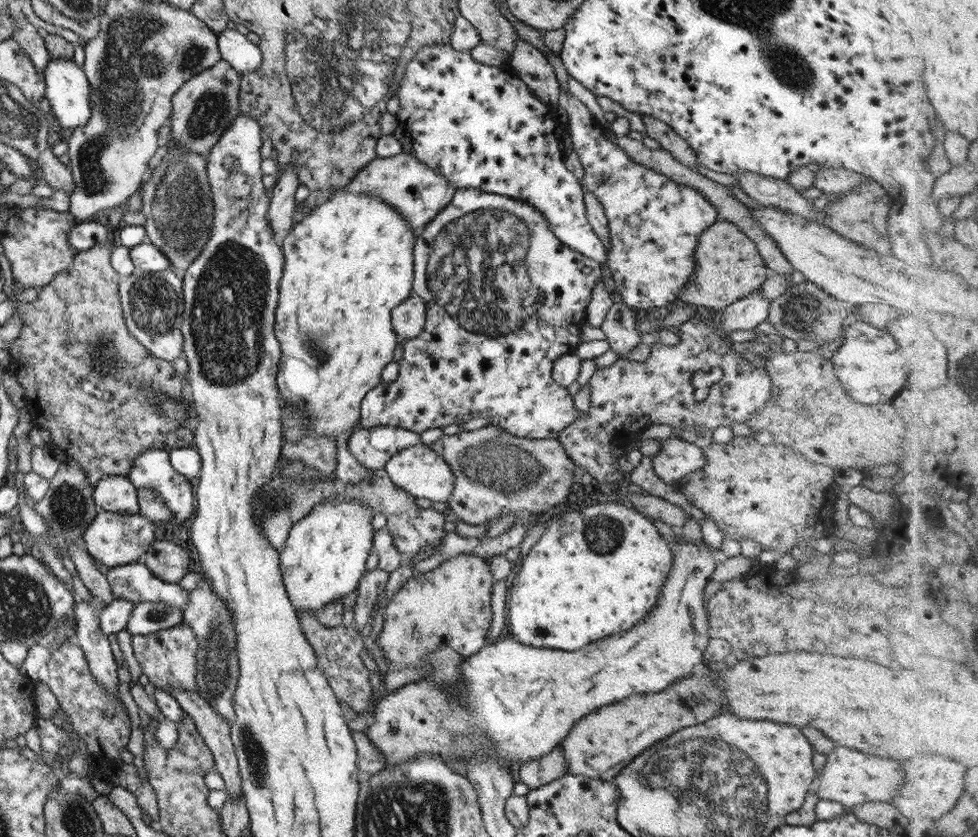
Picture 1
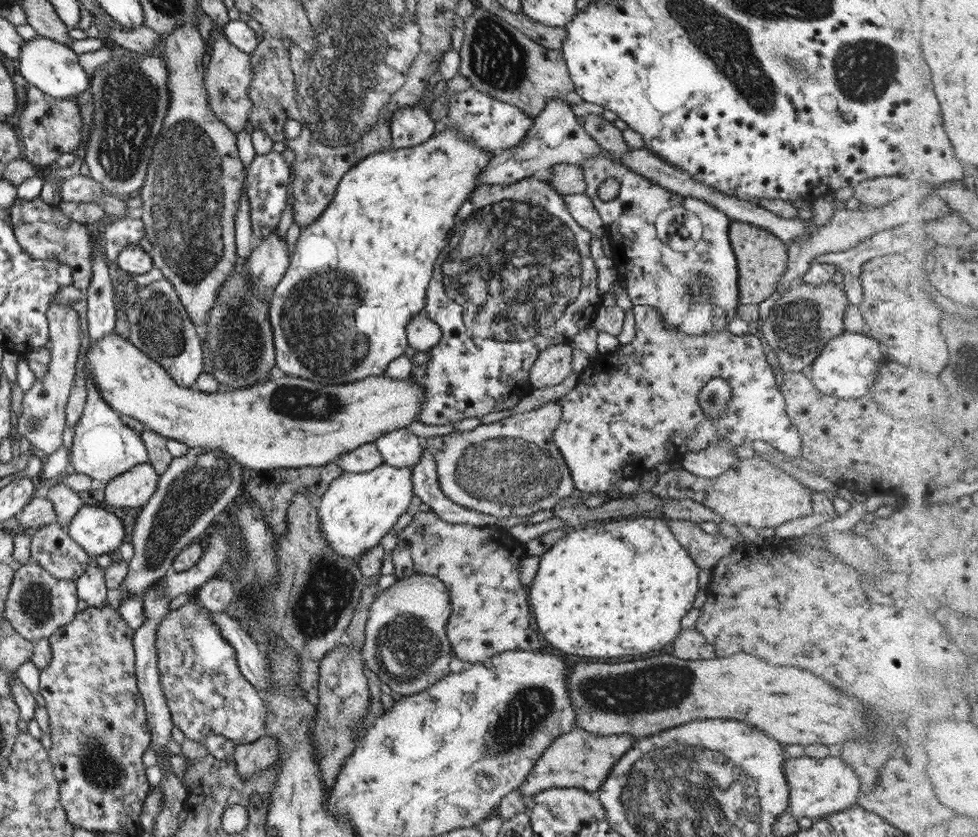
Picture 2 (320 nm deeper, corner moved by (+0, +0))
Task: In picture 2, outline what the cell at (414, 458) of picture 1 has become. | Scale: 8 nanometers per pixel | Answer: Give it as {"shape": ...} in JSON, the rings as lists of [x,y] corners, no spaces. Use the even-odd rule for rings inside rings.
{"shape":[[[405,429],[386,432],[373,443],[382,456],[382,461],[397,469],[413,469],[420,459],[423,447],[421,438]]]}

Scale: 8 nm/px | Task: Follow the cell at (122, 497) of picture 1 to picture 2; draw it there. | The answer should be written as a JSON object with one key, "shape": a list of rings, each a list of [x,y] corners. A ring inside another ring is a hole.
{"shape":[[[149,463],[129,468],[105,485],[103,501],[118,510],[142,507],[155,492],[158,476]]]}

